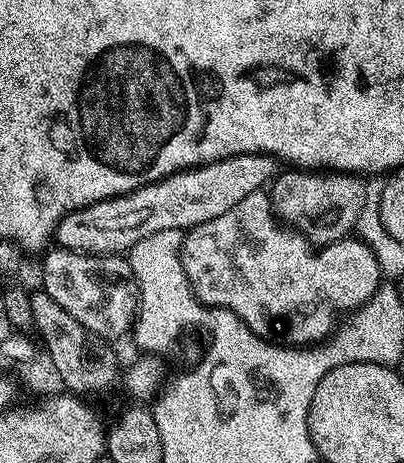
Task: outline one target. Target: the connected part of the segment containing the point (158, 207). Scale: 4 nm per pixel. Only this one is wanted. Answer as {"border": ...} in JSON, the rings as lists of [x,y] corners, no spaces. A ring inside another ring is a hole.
{"border":[[[260,153],[232,156],[227,160],[217,160],[214,164],[203,164],[200,168],[186,168],[171,176],[164,176],[162,180],[156,180],[153,184],[144,184],[133,192],[112,196],[110,200],[95,202],[86,208],[67,212],[57,223],[55,240],[60,247],[95,256],[125,254],[136,244],[143,242],[143,238],[159,234],[159,230],[188,230],[203,222],[211,222],[211,218],[219,218],[219,214],[227,214],[227,210],[231,210],[231,206],[236,206],[238,202],[243,202],[247,194],[262,191],[278,172],[278,161],[274,157],[263,156]]]}

